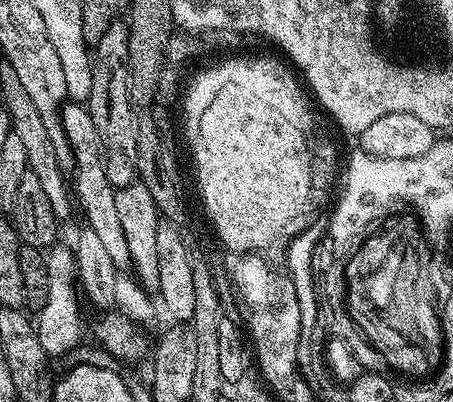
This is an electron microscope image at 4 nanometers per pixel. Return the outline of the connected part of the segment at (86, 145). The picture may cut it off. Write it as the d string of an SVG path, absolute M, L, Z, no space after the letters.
M81 102L66 103L59 113L59 119L61 131L65 133L65 139L69 142L75 161L75 167L72 169L73 178L71 174L71 188L75 193L76 203L78 205L81 203L81 208L85 211L87 227L95 230L111 262L115 262L119 270L128 269L131 265L131 254L127 250L127 238L123 234L123 226L119 226L119 218L115 210L117 192L111 186L111 182L107 182L105 162L101 155L101 139L95 122L91 118L88 107Z

